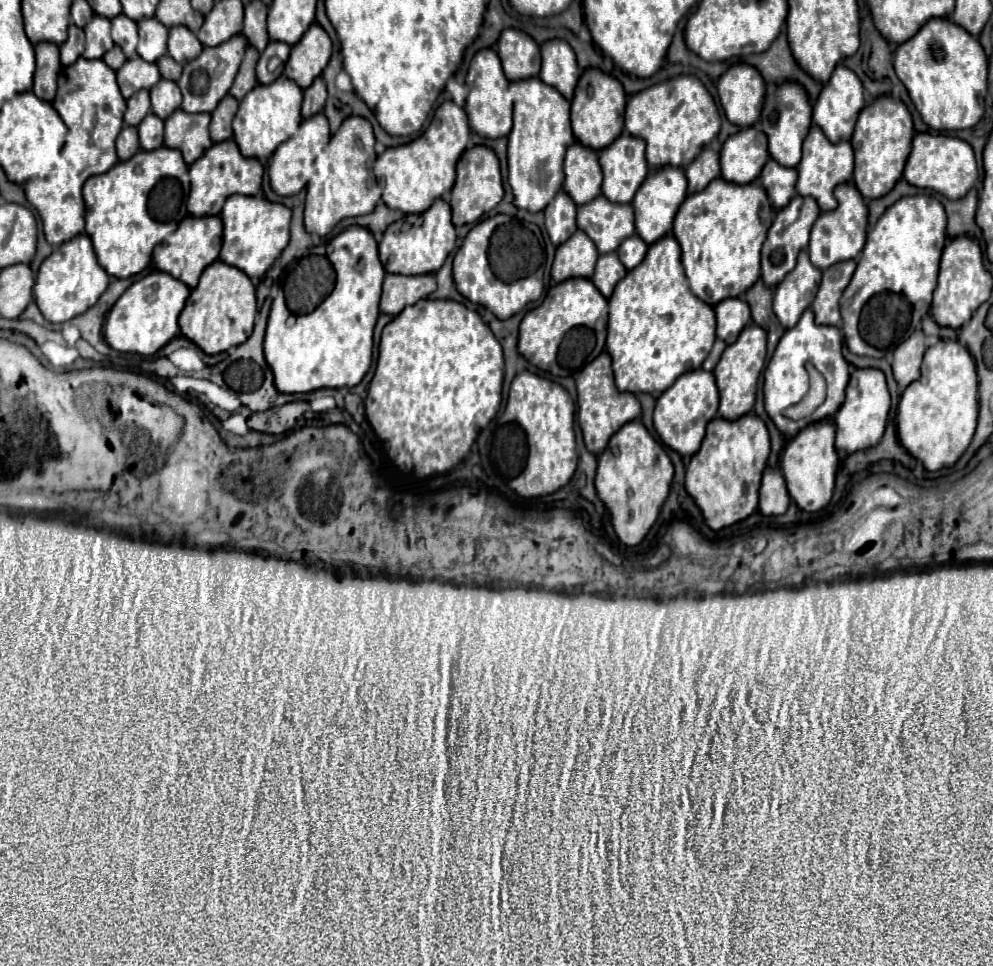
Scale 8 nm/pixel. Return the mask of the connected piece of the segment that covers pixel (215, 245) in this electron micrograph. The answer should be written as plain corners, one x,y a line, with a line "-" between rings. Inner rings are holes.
188,215
184,221
180,221
178,229
160,245
154,249
154,265
170,273
172,277
184,281
190,289
198,285
198,279
202,271
218,259
222,249
222,219
218,215
206,215
206,217
194,217

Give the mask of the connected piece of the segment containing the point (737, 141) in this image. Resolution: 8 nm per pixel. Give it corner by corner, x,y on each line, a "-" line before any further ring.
744,127
736,135
730,135
720,151
722,177
736,181
738,185
752,183
764,163
768,161
768,141
762,131

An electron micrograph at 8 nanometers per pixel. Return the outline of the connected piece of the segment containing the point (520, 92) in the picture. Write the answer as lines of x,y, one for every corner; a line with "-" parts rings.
540,77
514,81
510,89
516,93
516,99
514,127
508,135
508,183
514,191
514,205
534,213
542,211
562,189
564,149
576,141
570,123
571,102

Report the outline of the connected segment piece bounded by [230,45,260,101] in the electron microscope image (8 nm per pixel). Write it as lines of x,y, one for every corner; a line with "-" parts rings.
248,45
246,55
242,59
242,65
240,65
240,71
238,71
238,75
234,79
234,85
230,89
232,97
238,97
238,101
244,97
244,93
248,93
248,89
252,89
258,83
258,79
256,79
258,59
260,59
260,51
256,47

